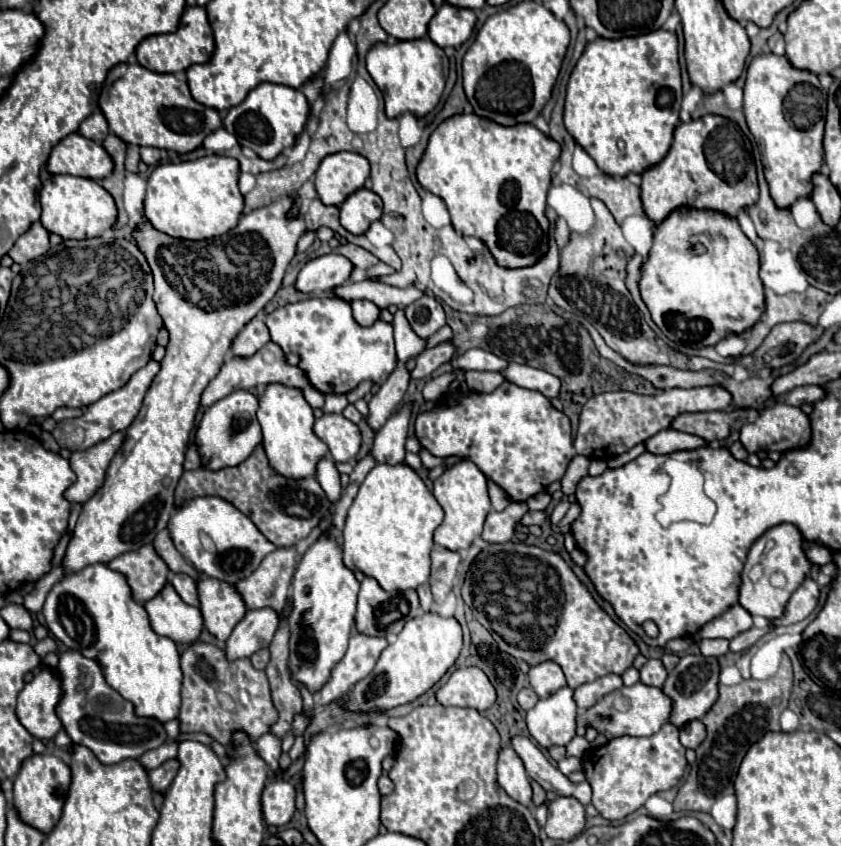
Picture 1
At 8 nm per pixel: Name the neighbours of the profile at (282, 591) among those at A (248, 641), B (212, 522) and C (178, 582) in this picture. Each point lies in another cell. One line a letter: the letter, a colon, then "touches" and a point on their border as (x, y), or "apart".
A: touches (267, 607)
B: touches (257, 567)
C: apart

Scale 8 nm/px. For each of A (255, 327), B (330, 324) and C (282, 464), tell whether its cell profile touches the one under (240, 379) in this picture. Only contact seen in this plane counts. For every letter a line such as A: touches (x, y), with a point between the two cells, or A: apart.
A: touches (253, 353)
B: touches (310, 381)
C: touches (294, 387)

